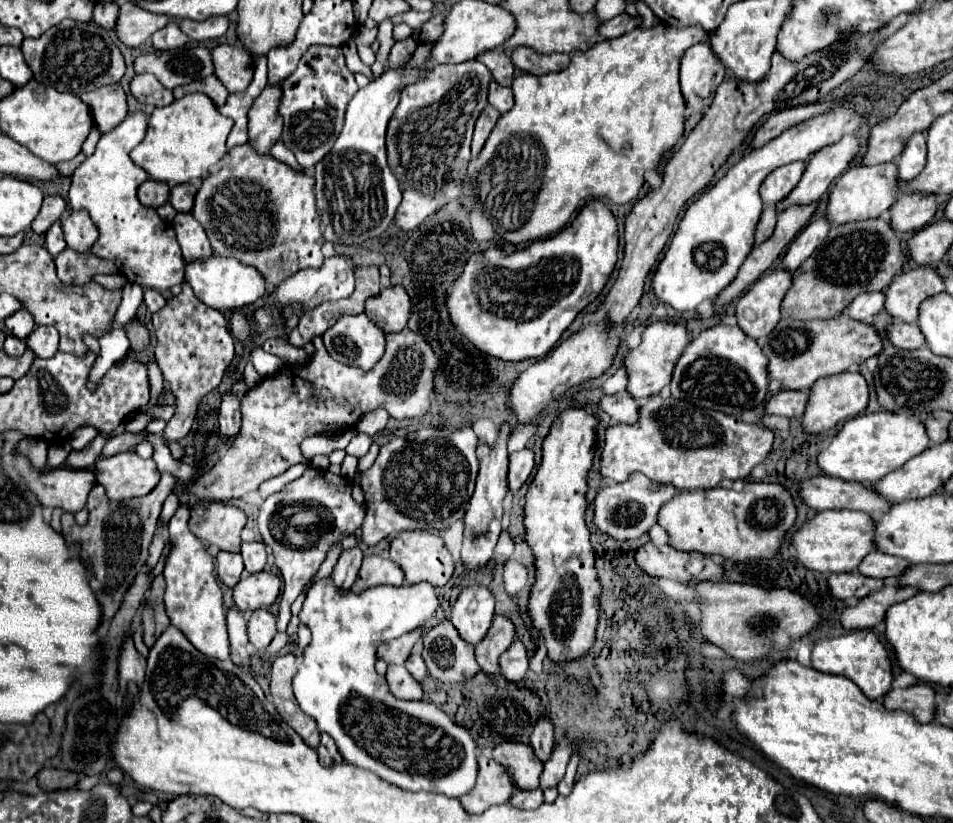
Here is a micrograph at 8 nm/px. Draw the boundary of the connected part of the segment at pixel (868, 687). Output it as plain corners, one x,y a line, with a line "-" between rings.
857,630
839,638
821,640
813,648
811,666
819,672
839,674
853,680
867,698
879,700
883,698
893,682
893,664
891,664
891,650
883,644
871,630

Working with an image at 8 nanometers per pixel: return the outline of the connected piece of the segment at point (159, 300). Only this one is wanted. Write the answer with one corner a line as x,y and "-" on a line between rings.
145,290
145,304
147,304
147,310
151,312
151,314
155,314
155,312
159,312
163,306
165,306
165,296
161,294
161,292
157,292
157,290

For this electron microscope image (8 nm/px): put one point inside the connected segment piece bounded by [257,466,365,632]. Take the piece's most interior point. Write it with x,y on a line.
299,524

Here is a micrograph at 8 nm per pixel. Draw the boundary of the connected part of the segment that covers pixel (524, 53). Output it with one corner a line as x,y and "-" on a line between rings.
515,48
511,56
513,64
527,72
527,74
547,74
547,72
561,72
569,64
569,54
539,54
531,52
531,48

